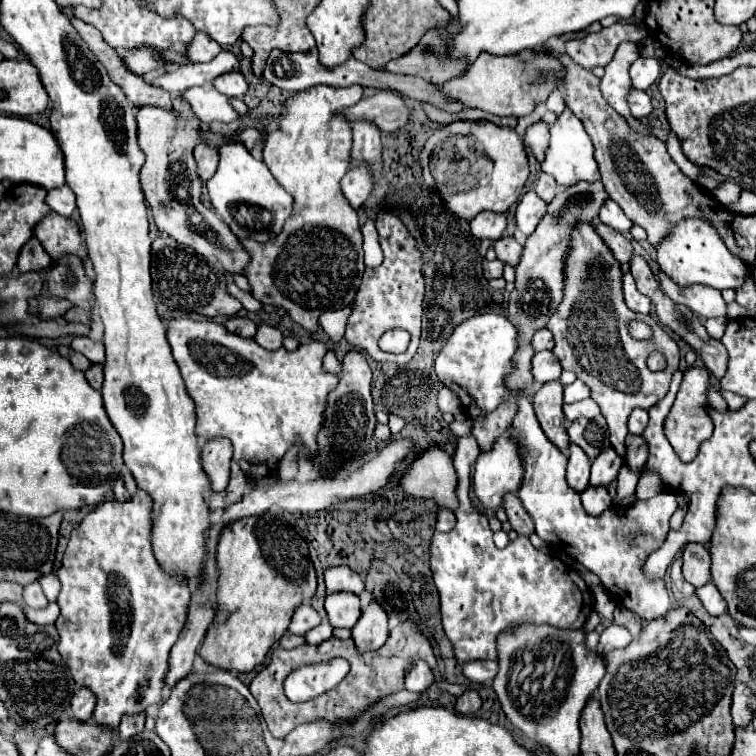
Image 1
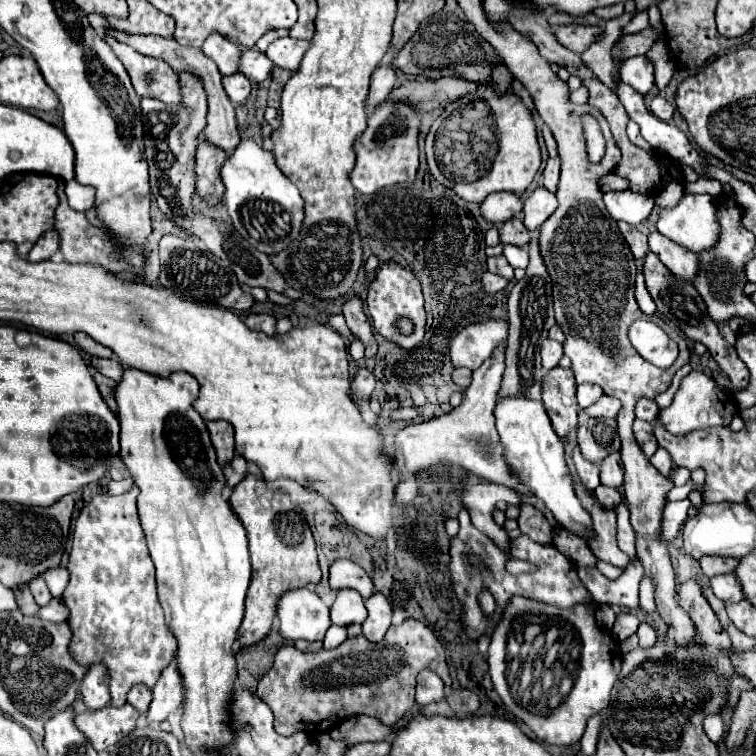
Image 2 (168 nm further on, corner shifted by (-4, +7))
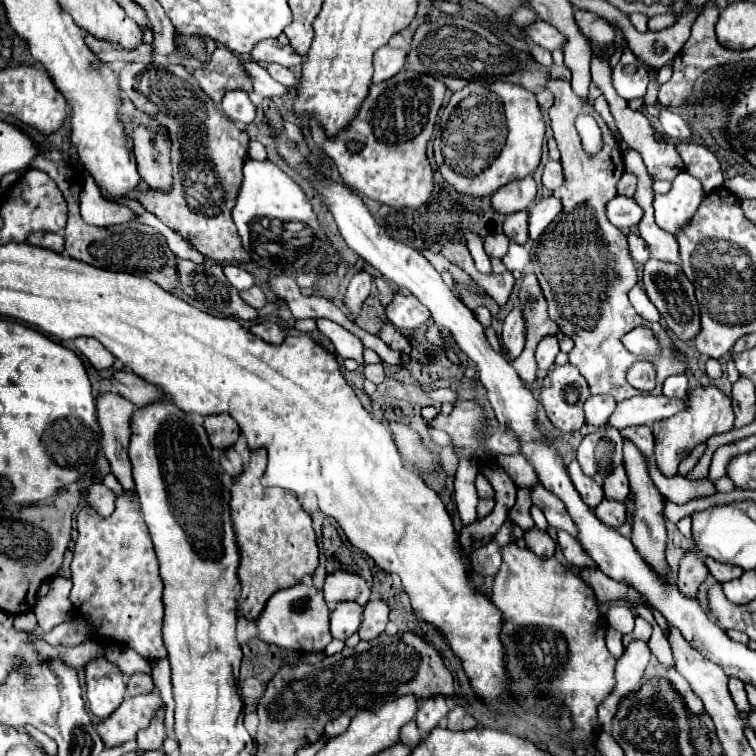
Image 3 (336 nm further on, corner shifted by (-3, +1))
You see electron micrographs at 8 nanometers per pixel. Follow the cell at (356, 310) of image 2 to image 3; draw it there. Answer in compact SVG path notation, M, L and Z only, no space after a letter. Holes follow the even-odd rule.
M366 270L356 272L350 286L348 286L346 298L344 298L350 312L358 312L362 308L362 302L368 298L370 288L372 288L372 276Z

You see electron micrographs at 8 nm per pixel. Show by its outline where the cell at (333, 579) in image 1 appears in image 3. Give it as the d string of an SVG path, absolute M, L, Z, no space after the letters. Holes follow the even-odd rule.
M340 570L340 572L328 574L322 590L324 590L326 602L352 600L352 602L358 602L360 606L364 606L370 600L370 586L366 584L366 580L362 576L352 574L352 572Z

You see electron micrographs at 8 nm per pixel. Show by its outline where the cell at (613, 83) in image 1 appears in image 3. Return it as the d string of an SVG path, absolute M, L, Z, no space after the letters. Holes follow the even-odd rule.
M682 142L676 146L678 146L678 154L682 156L682 160L686 164L686 170L690 174L694 174L696 178L700 178L706 192L712 192L722 186L720 164L718 164L716 156L706 146L690 144L690 142L686 142L686 144Z

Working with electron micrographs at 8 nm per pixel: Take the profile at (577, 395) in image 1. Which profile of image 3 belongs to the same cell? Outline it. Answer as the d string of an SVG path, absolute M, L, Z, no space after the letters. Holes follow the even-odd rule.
M592 396L592 398L586 400L586 406L584 406L586 422L596 426L596 428L604 428L614 410L616 410L616 400L614 398L610 398L610 396Z

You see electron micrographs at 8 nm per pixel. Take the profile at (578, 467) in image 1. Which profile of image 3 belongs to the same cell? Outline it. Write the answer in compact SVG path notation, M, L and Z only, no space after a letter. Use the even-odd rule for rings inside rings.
M572 460L572 462L568 464L568 476L570 476L574 488L578 490L580 498L584 500L584 504L586 504L590 510L594 510L594 508L602 502L602 498L604 498L602 486L600 486L594 478L586 476L586 474L580 470L580 466L578 466L576 460Z

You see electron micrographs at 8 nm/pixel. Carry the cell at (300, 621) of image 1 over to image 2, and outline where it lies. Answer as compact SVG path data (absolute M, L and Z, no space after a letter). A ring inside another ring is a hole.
M311 588L285 592L277 608L277 626L291 640L323 640L331 626L329 608Z

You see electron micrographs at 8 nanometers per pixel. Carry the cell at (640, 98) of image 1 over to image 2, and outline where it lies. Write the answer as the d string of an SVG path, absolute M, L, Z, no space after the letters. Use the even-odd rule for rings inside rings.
M655 96L649 104L649 110L659 118L659 120L671 120L673 116L673 106L663 98L663 96Z

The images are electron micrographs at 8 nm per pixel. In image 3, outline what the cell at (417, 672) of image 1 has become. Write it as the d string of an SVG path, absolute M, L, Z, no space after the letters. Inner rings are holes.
M430 696L428 700L422 702L416 714L416 724L424 734L430 734L446 714L448 714L448 706L444 696Z

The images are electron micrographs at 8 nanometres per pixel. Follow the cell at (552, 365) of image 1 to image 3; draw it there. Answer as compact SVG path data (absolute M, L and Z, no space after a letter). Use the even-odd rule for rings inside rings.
M546 336L540 340L538 348L536 348L536 362L540 370L548 370L554 364L556 354L560 352L558 348L558 338L556 336Z

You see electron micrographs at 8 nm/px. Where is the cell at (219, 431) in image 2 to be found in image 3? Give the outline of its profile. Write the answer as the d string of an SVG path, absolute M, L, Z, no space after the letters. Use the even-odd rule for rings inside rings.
M212 414L204 418L204 428L208 432L210 444L214 448L228 448L240 436L240 428L230 414Z

